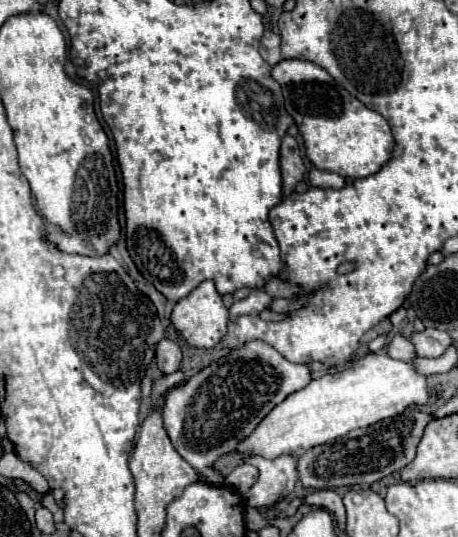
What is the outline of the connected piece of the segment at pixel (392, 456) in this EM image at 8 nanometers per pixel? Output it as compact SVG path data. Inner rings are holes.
M405 408L401 416L379 420L369 428L357 428L337 438L335 442L315 446L297 456L297 472L303 488L307 490L337 490L351 486L371 486L373 482L399 472L415 458L417 444L433 414L421 408Z

